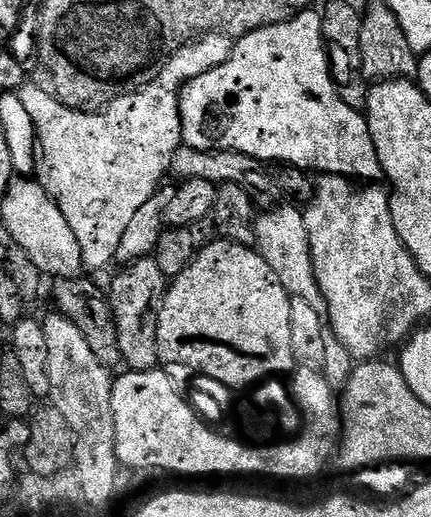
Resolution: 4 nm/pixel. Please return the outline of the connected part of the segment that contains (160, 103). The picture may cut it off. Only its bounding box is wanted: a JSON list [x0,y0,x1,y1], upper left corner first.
[19,34,234,270]

